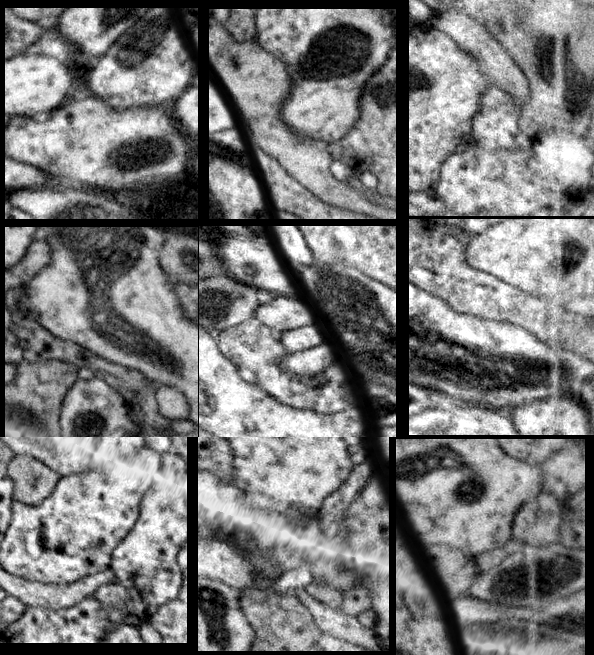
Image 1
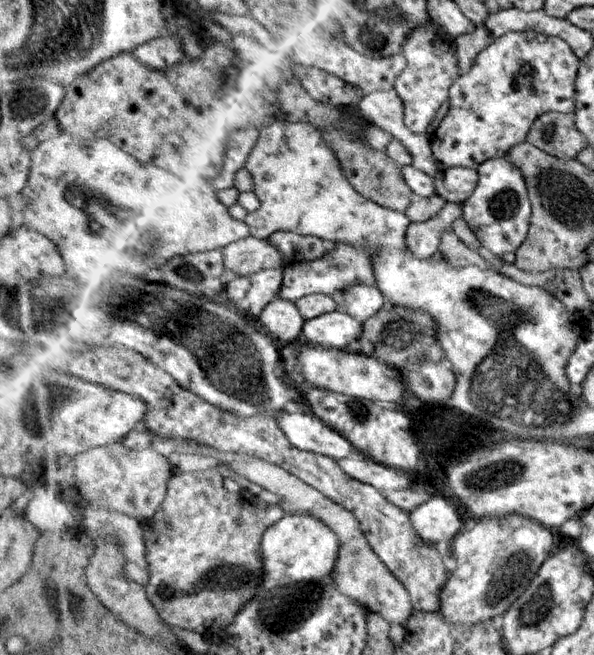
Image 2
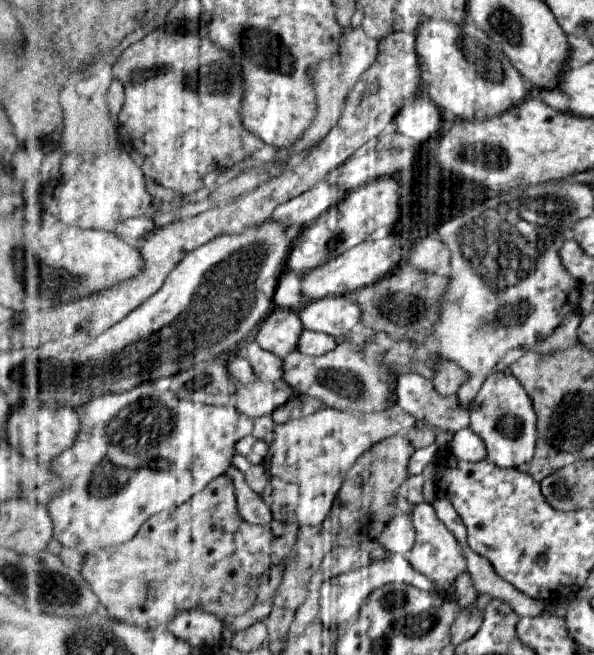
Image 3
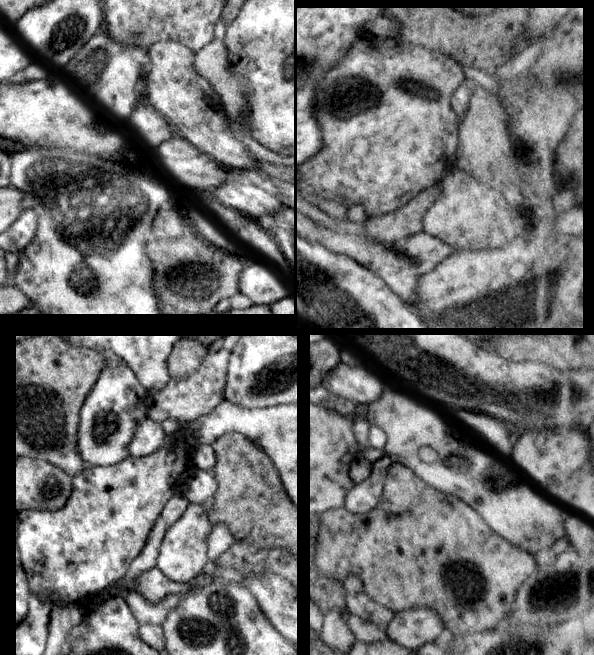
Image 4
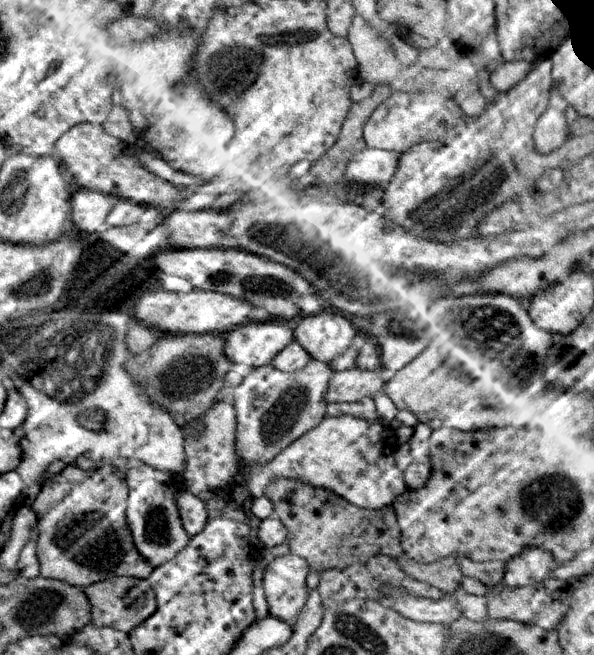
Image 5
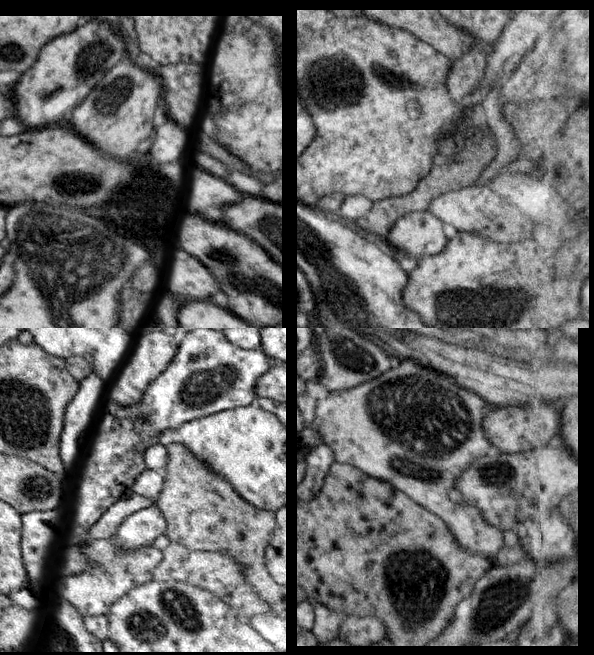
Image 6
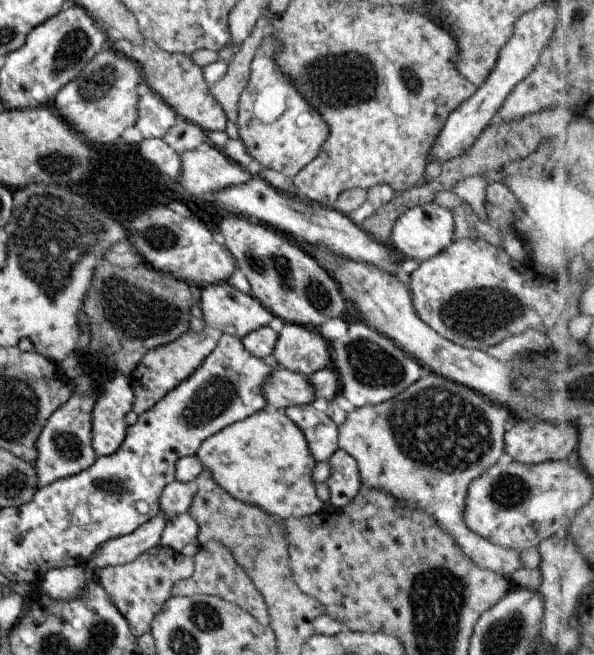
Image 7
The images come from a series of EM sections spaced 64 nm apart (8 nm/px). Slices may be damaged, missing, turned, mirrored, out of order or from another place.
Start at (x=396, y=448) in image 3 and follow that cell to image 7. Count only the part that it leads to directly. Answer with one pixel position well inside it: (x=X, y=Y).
(x=256, y=540)

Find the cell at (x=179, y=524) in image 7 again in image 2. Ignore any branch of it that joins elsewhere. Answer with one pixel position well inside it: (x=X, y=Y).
(x=430, y=50)

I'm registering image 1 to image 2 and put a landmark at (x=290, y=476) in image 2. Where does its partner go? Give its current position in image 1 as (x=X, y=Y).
(x=310, y=188)

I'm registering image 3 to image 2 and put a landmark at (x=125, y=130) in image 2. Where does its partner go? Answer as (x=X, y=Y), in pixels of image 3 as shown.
(x=149, y=546)

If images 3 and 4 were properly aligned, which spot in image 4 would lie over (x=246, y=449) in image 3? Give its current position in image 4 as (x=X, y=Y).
(x=374, y=438)

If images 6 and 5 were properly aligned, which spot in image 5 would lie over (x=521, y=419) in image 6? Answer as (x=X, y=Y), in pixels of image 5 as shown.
(x=560, y=299)

